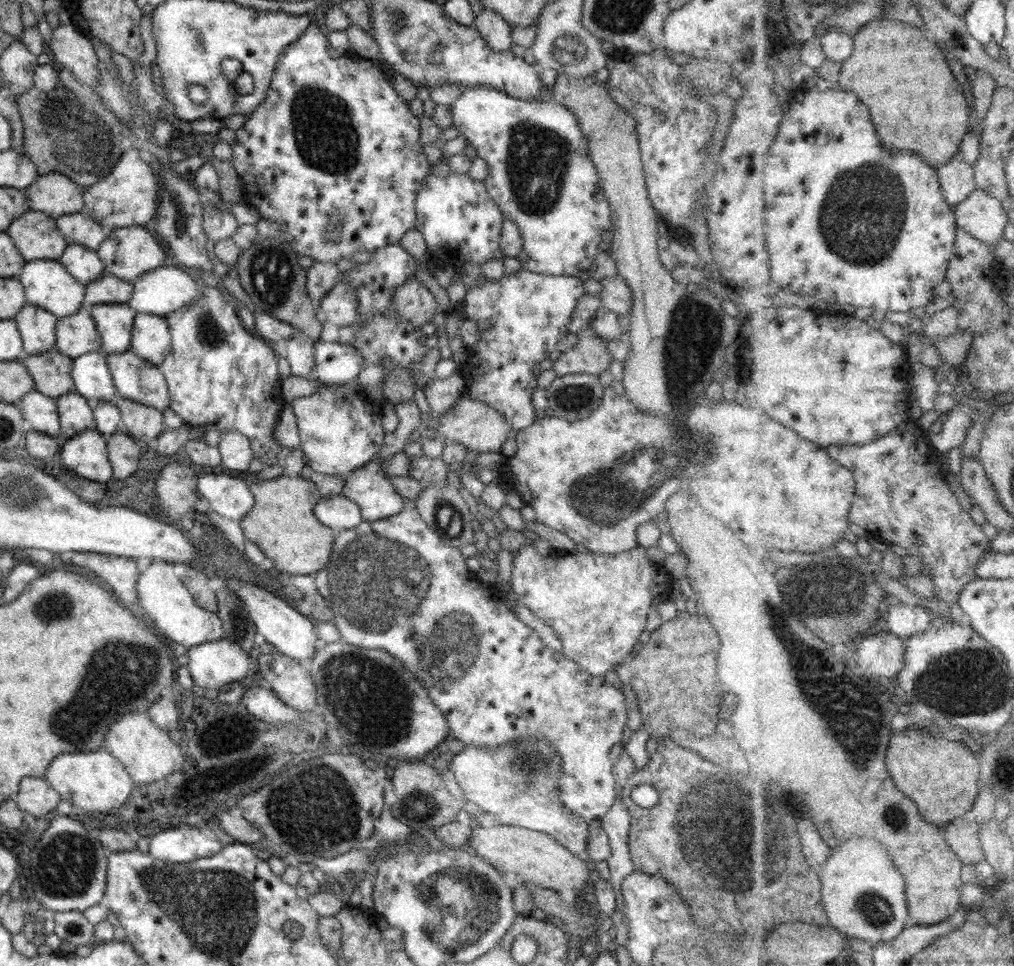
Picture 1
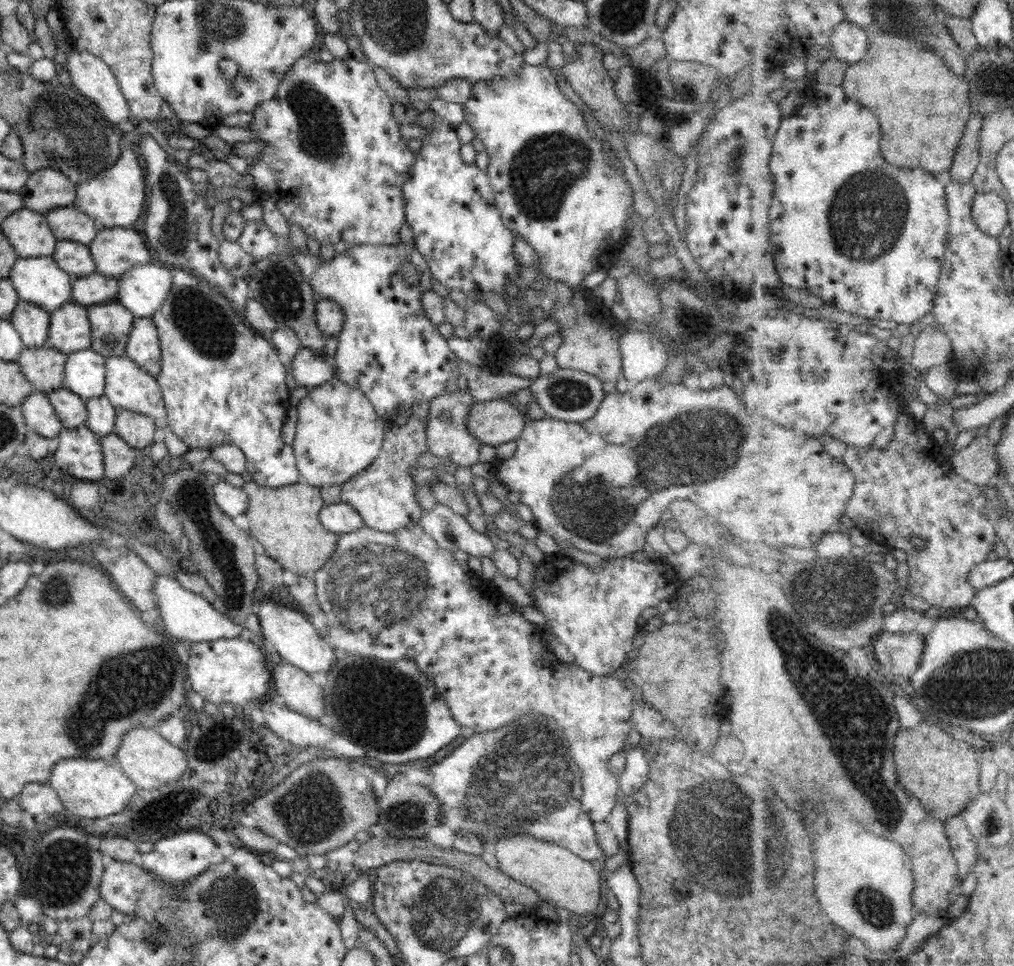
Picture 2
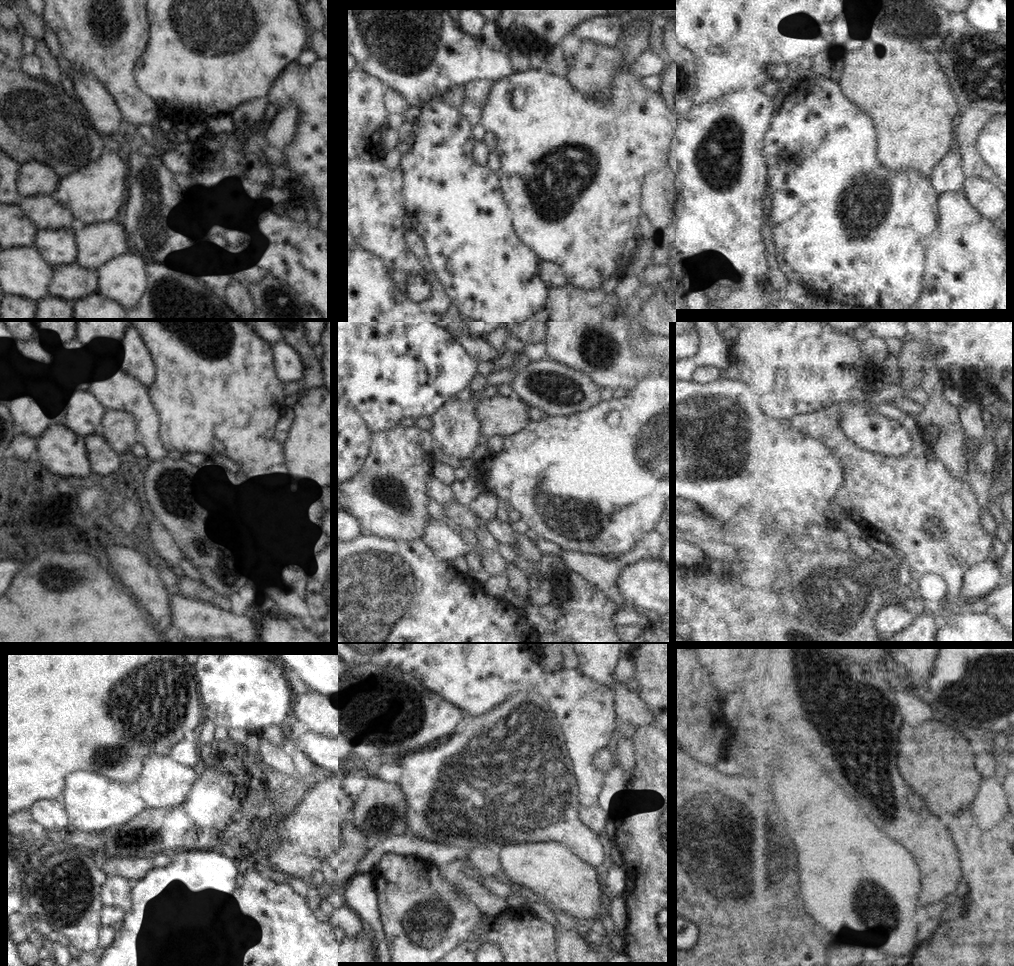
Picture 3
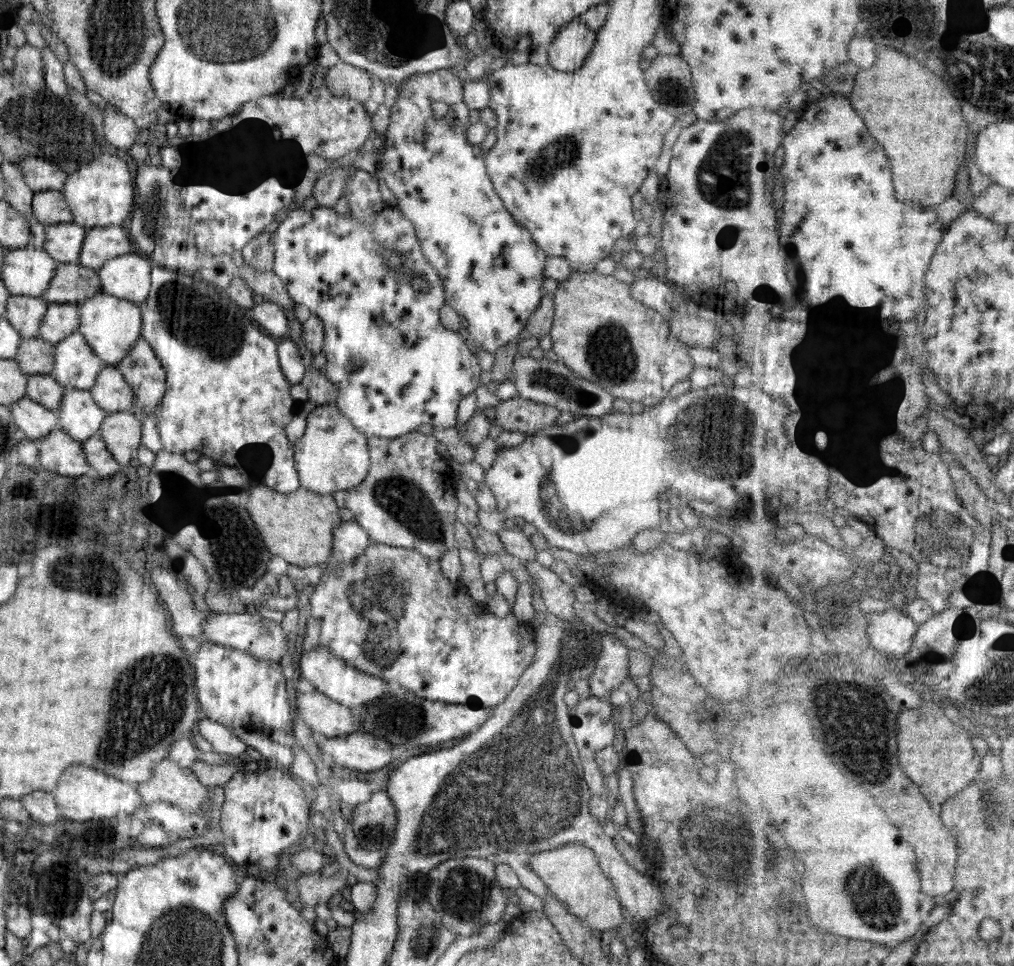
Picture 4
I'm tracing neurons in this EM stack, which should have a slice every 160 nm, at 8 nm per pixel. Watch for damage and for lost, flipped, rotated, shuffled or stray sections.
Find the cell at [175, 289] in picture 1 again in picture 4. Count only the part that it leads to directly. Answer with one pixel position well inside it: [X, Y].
[128, 277]

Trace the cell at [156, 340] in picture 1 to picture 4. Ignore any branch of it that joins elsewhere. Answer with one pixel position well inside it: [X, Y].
[141, 369]

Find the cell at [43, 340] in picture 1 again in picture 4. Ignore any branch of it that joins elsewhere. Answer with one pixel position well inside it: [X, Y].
[25, 315]

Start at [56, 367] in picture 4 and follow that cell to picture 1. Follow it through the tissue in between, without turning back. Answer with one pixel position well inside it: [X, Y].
[90, 379]

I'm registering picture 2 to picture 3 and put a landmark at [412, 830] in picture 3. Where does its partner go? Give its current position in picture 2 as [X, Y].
[421, 834]

